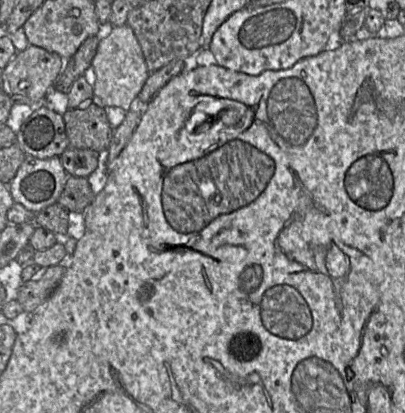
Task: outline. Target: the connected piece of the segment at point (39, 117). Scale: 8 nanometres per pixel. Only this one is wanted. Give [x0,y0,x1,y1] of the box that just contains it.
[16,106,69,159]

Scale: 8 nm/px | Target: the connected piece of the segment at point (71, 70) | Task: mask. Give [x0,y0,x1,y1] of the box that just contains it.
[54,36,99,94]

